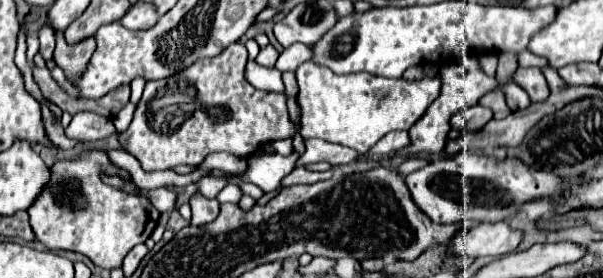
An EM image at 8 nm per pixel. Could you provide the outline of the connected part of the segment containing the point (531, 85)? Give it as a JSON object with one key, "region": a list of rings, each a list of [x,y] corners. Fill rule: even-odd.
{"region":[[[519,67],[513,75],[511,75],[511,81],[517,83],[519,87],[523,87],[531,101],[545,101],[549,97],[549,85],[543,77],[543,71],[537,69],[537,67],[531,67],[531,69],[523,69]]]}

